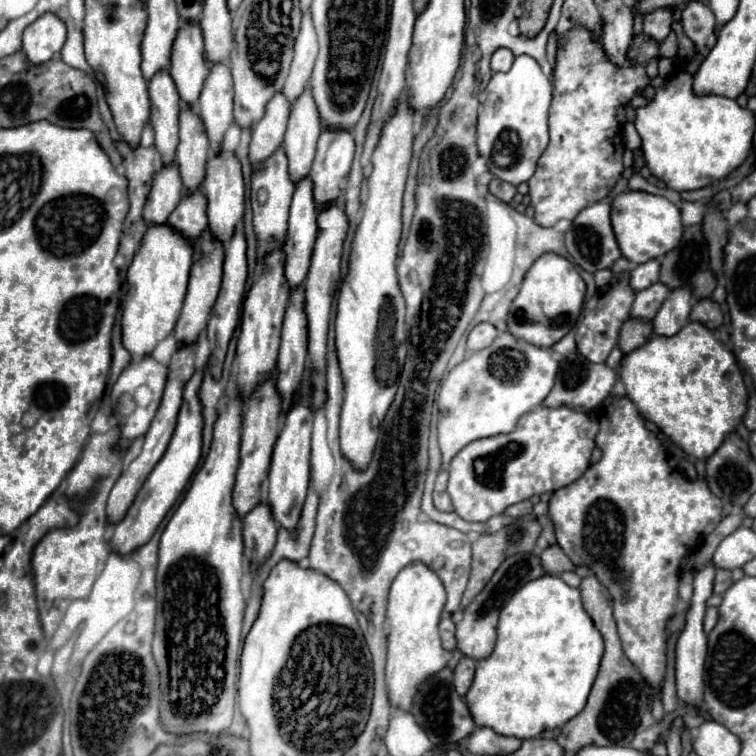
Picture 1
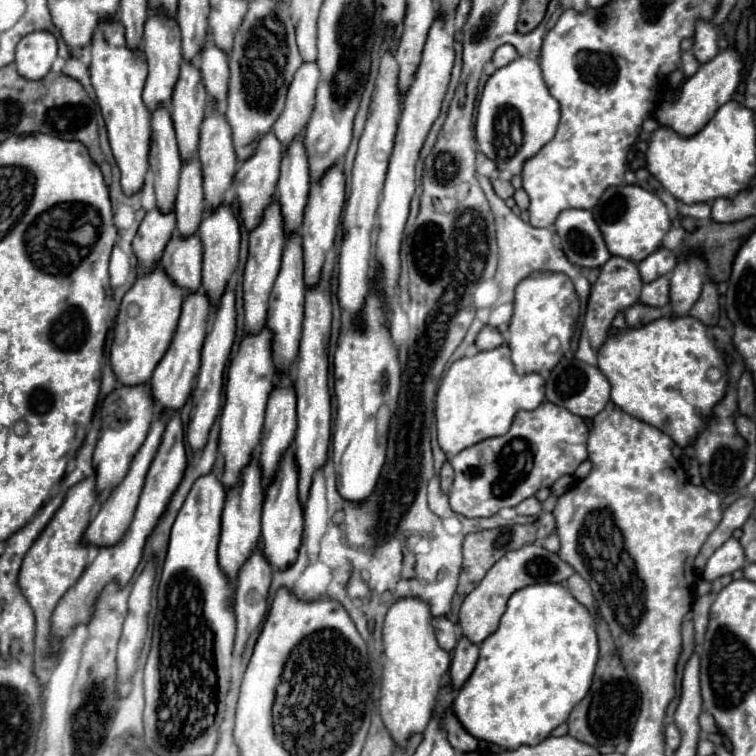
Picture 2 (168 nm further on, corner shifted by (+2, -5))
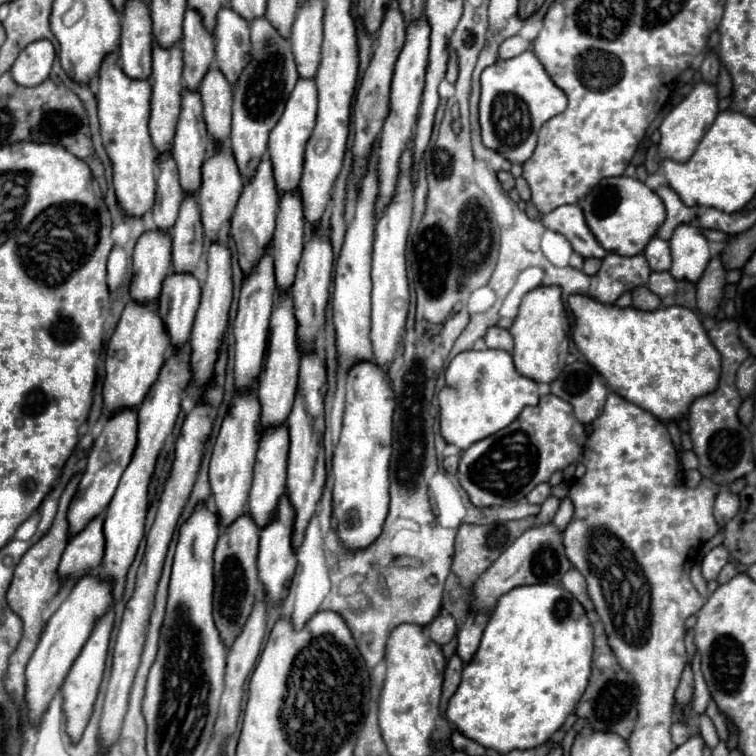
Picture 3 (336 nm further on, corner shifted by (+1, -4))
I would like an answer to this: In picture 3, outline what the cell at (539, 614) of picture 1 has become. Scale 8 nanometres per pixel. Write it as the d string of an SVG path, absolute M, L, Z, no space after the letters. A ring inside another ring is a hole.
M553 583L515 587L497 601L483 631L481 645L473 659L465 663L461 685L449 699L445 719L453 723L459 733L471 737L471 741L479 741L479 745L495 749L497 753L539 747L549 741L575 711L591 675L591 655L593 627L581 603L567 589Z

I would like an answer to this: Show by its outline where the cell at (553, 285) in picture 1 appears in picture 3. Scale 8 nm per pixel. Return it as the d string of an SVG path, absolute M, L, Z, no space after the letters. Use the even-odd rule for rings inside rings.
M537 287L529 291L519 307L519 315L511 325L511 335L515 339L513 363L515 369L537 383L551 383L566 365L569 354L569 317L561 301L559 287Z

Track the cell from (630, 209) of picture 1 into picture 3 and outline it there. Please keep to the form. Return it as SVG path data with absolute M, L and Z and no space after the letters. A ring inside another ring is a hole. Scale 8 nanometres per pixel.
M625 175L605 177L599 181L599 185L595 185L595 189L591 189L591 193L587 193L587 197L579 203L579 207L583 209L585 221L599 245L627 257L641 253L665 221L665 207L655 191L651 191L639 179Z

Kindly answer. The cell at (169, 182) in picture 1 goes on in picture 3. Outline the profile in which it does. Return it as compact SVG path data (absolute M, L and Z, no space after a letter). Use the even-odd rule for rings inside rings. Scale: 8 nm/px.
M145 231L133 253L133 279L129 297L137 303L153 303L159 299L159 285L171 273L171 237L167 231Z

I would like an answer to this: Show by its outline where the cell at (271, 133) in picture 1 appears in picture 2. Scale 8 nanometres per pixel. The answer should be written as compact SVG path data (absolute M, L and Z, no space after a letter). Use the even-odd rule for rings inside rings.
M270 130L270 134L266 134L266 138L262 138L262 142L258 142L258 150L240 166L240 170L236 172L236 196L240 202L240 212L244 218L244 226L248 230L252 230L260 218L264 208L272 202L274 190L276 190L276 182L280 176L280 158L282 158L282 142L278 142L276 134Z

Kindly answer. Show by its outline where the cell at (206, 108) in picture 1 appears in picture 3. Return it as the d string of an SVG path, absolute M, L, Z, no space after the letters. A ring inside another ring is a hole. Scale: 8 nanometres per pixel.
M217 147L213 157L209 157L203 165L203 185L201 185L199 197L197 197L203 231L207 233L207 245L211 241L219 239L219 231L231 219L241 191L243 191L243 177L239 177L239 169L235 165L233 153L227 147Z

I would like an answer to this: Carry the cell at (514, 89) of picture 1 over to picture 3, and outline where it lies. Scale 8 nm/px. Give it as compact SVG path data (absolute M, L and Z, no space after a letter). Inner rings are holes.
M531 51L511 59L497 59L481 73L483 143L513 163L525 163L531 157L541 125L563 113L565 107L567 95L551 81L549 73Z

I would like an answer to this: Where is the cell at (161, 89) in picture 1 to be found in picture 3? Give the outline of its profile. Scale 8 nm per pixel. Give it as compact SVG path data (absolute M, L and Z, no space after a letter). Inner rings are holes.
M171 153L159 155L157 161L159 161L159 177L157 177L157 197L153 205L153 219L157 229L167 231L175 223L179 205L183 203L183 189L179 185L177 165Z

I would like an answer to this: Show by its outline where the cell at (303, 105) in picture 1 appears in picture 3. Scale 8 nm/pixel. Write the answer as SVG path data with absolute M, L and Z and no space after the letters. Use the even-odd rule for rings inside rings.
M299 191L283 193L279 201L277 229L271 241L271 257L275 265L277 291L285 293L291 289L303 251L305 237L305 217Z

